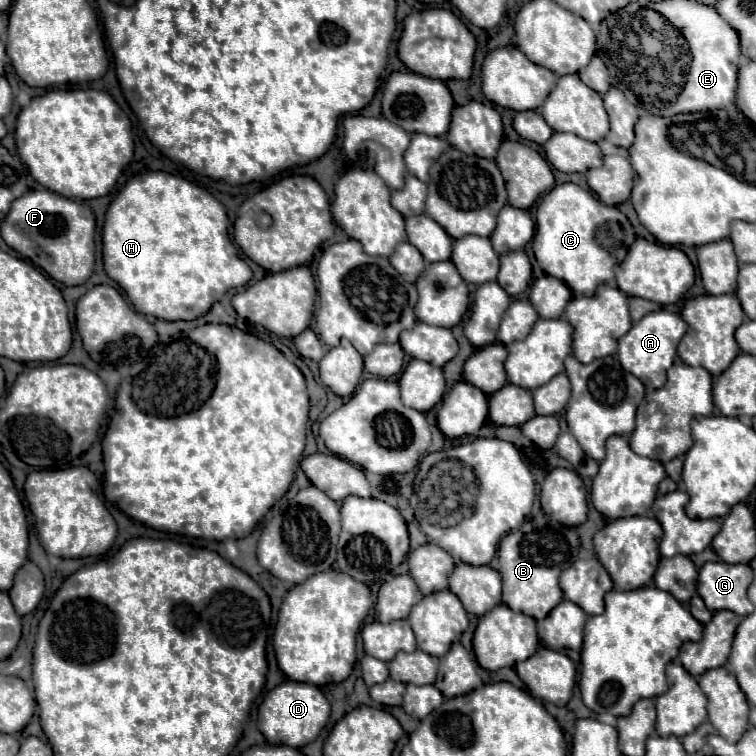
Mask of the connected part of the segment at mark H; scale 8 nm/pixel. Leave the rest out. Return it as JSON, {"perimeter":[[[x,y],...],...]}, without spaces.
{"perimeter":[[[148,171],[134,175],[109,204],[103,224],[105,272],[129,296],[135,310],[161,320],[195,320],[229,290],[245,286],[253,272],[229,238],[225,208],[205,188],[167,172]]]}

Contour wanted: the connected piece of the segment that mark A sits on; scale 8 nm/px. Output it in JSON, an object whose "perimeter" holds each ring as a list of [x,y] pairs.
{"perimeter":[[[669,310],[649,312],[649,316],[635,322],[633,328],[625,336],[621,336],[617,350],[619,362],[627,372],[637,376],[647,388],[661,388],[665,384],[667,370],[677,356],[677,344],[685,332],[687,332],[687,324],[679,314]]]}

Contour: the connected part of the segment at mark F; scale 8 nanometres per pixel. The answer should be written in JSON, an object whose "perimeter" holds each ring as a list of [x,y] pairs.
{"perimeter":[[[45,188],[29,190],[25,196],[11,204],[9,214],[1,222],[3,240],[29,258],[35,266],[43,268],[53,280],[67,286],[87,282],[95,266],[95,214],[89,206]]]}

